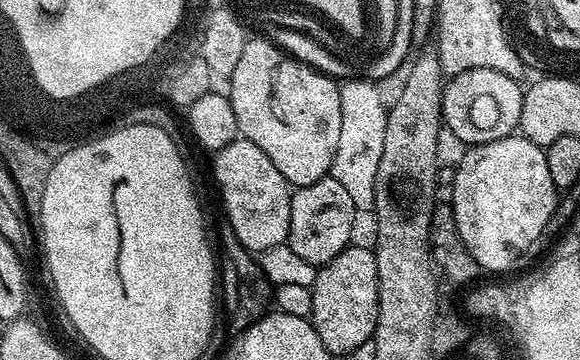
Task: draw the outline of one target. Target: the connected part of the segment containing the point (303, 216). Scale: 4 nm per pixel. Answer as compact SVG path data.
M332 175L319 179L310 185L300 186L290 199L290 231L287 240L291 251L315 267L326 265L335 255L348 249L353 237L353 224L359 211L351 203L351 198Z

